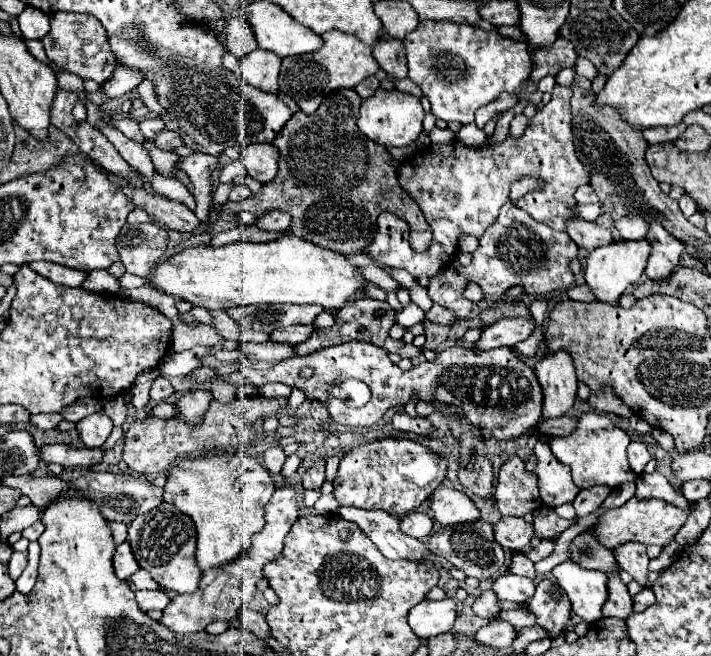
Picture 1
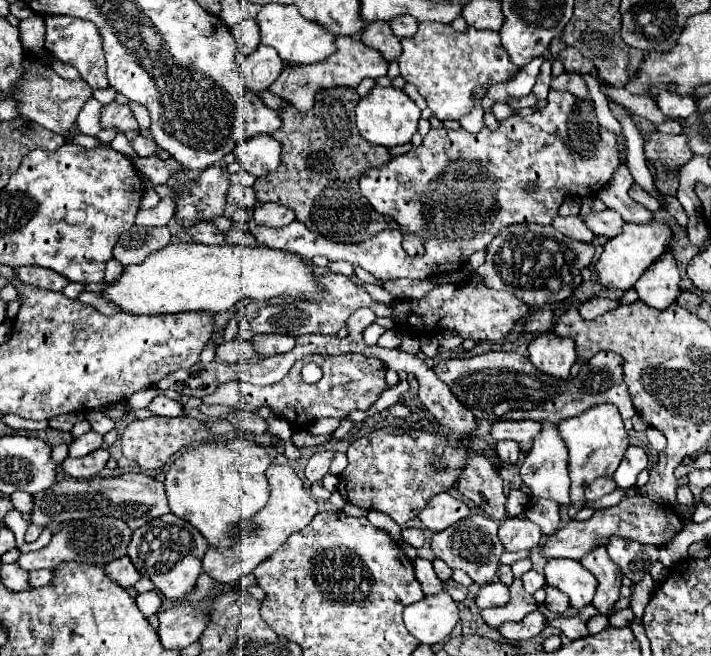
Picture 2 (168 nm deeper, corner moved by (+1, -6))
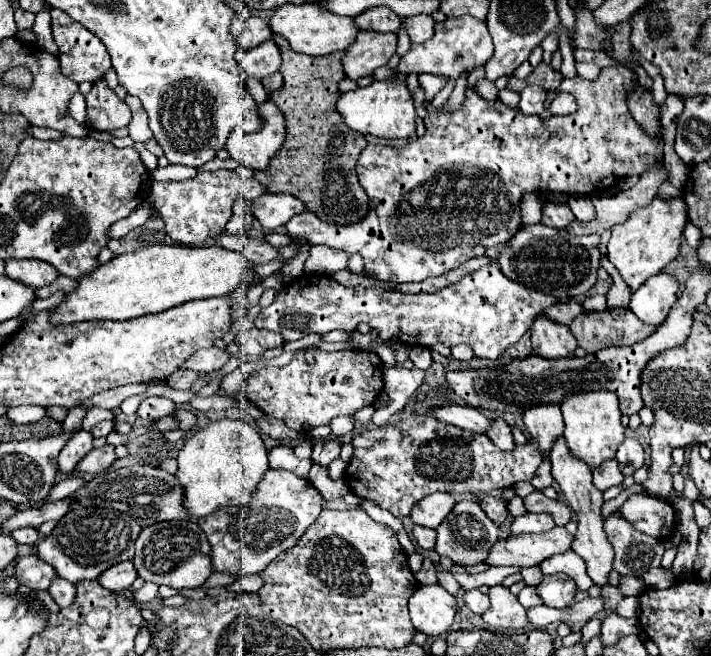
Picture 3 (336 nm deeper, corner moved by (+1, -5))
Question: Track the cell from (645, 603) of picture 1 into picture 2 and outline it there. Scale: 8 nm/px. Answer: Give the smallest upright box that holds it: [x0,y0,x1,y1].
[609,608,635,628]

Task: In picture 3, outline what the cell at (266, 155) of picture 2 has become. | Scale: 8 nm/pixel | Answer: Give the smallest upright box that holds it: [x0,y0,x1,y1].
[225,99,285,171]

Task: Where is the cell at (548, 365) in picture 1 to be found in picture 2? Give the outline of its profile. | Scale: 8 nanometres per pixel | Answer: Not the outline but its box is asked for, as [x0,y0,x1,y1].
[529,334,577,380]

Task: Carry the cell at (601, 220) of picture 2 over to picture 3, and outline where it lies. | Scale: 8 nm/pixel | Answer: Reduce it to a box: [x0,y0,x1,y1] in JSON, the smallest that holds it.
[567,195,595,221]

